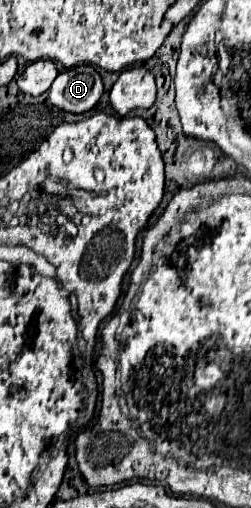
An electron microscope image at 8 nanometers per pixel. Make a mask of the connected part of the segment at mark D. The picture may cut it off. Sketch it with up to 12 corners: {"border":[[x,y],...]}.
{"border":[[94,66],[60,72],[50,86],[50,102],[84,114],[104,92]]}

